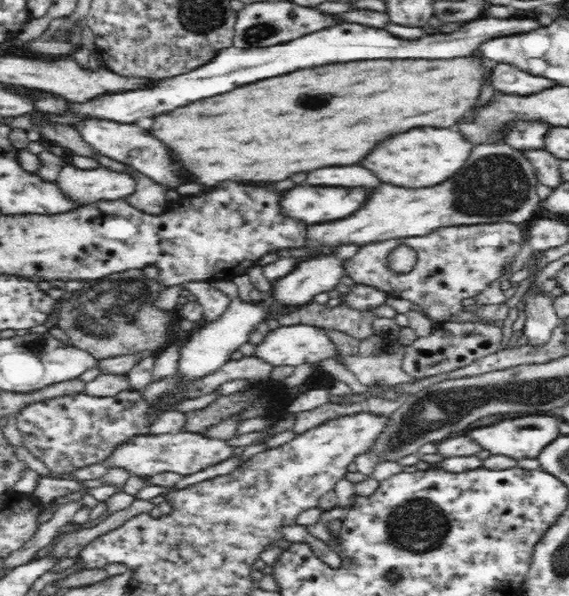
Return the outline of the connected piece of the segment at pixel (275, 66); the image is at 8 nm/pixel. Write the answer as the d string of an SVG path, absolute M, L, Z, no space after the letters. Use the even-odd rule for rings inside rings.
M480 18L472 20L466 26L462 26L454 34L436 34L430 38L422 38L418 42L398 42L398 38L392 38L382 28L370 28L370 26L358 26L358 24L338 24L324 30L318 30L314 34L306 34L302 38L296 38L288 44L280 46L268 46L268 48L254 48L254 50L240 50L240 48L226 48L216 54L208 64L197 66L186 74L150 81L144 88L135 88L125 91L103 92L98 98L92 98L88 102L70 102L68 108L62 113L36 112L32 116L34 124L40 126L76 126L90 118L98 120L110 120L117 123L132 124L140 118L160 116L164 112L172 112L174 108L186 106L190 102L196 102L200 98L208 98L214 94L224 94L240 84L258 82L264 78L280 76L294 72L298 68L310 68L318 64L332 64L332 62L350 62L350 60L374 60L374 58L456 58L456 56L470 56L476 46L480 46L484 40L506 36L506 34L522 34L540 28L542 24L538 18Z

